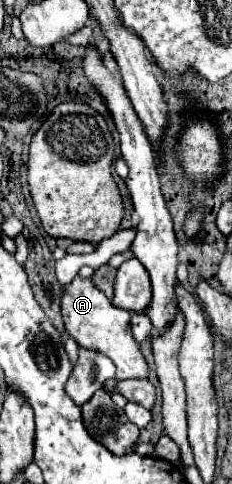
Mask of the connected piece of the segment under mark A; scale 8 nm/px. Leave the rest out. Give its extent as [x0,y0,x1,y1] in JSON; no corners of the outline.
[62,276,148,380]

